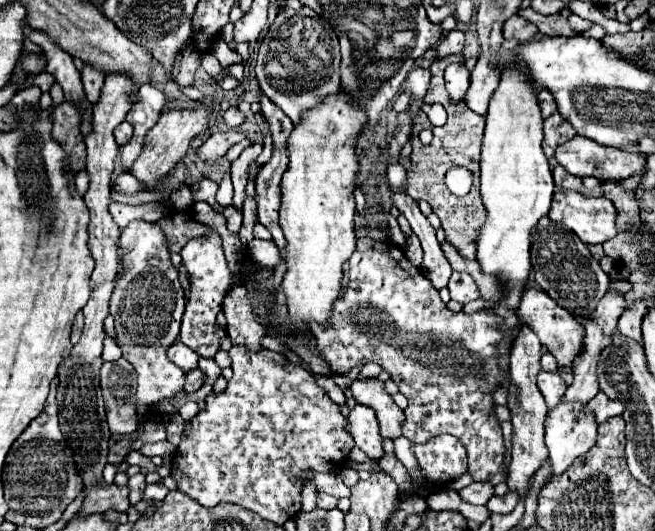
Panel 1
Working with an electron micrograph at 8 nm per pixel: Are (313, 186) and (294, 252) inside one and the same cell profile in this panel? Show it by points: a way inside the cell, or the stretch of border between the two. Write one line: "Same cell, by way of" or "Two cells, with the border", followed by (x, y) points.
Same cell, by way of (299, 252)

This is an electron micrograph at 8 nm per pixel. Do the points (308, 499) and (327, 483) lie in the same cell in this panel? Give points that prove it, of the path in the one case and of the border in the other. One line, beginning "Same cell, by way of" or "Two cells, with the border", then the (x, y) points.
Two cells, with the border (305, 480), (313, 480), (314, 484), (318, 489), (318, 493)

